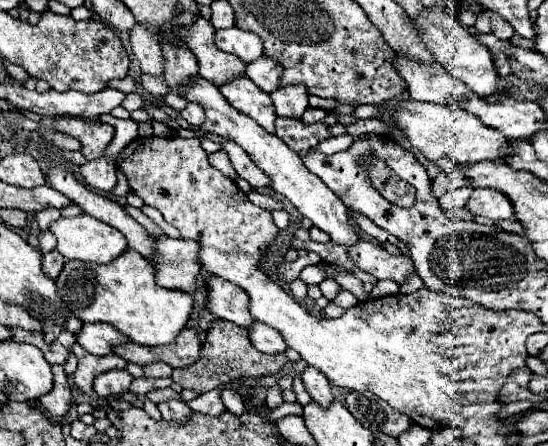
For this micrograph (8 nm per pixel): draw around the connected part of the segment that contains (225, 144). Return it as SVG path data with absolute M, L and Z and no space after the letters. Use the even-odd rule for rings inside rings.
M222 139L222 149L228 153L228 157L230 157L230 161L232 161L236 173L238 173L242 179L246 179L254 189L256 189L256 187L268 187L268 185L270 185L270 177L264 175L264 173L254 165L254 161L248 157L248 153L246 153L240 145L236 145L234 141Z

